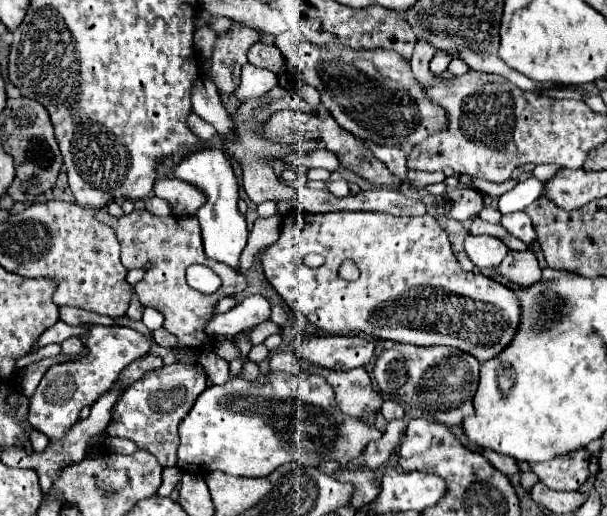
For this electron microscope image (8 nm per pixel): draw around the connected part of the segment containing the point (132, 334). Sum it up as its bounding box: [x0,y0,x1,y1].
[28,326,154,440]

